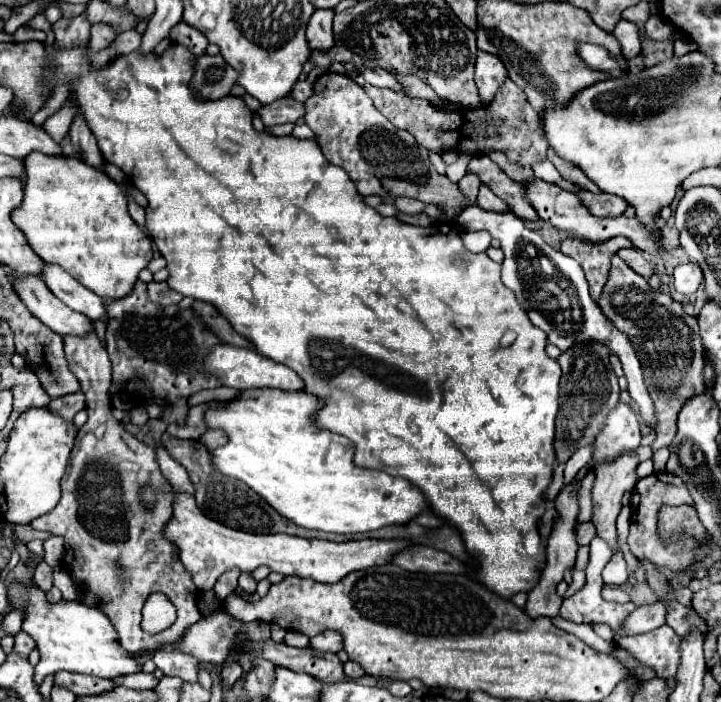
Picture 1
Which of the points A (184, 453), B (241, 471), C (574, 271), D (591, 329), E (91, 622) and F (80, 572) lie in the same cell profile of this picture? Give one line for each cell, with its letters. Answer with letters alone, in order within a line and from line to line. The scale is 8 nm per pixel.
A
B
C D
E
F

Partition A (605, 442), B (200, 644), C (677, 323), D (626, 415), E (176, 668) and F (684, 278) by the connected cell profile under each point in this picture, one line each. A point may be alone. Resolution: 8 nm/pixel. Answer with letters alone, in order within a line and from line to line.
A D
B
C
E
F

